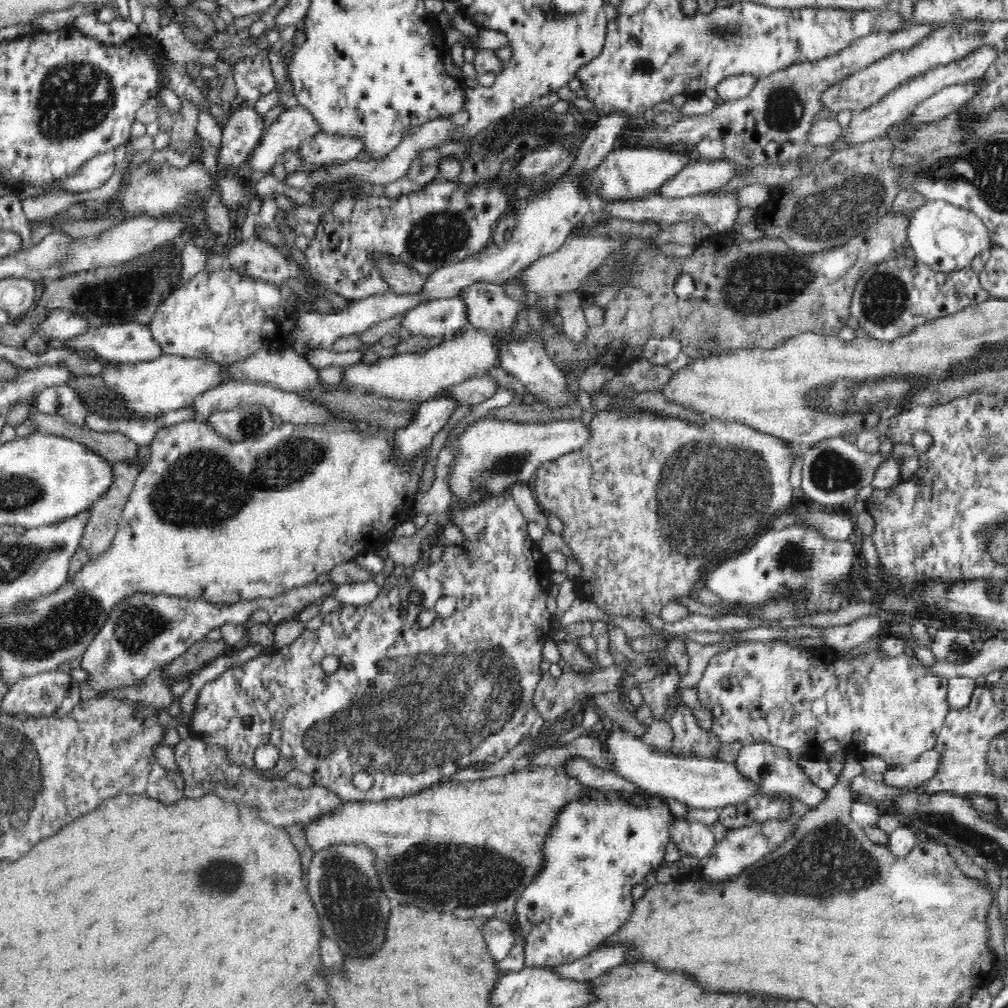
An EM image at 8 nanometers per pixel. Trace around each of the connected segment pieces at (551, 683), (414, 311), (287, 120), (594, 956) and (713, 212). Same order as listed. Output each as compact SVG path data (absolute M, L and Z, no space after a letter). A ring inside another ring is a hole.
M612 665L593 673L578 673L570 668L572 674L554 678L549 672L543 673L532 698L532 706L546 722L554 722L568 714L582 694L598 694L598 692L621 691L622 677L625 674L623 665Z
M442 297L412 308L402 320L402 335L416 337L452 336L469 325L468 306L464 298Z
M303 106L287 109L263 132L262 142L248 159L248 174L270 172L276 160L282 156L280 154L298 147L318 132L321 132L318 122Z
M621 944L600 945L590 954L575 960L570 964L553 967L556 974L568 980L586 982L594 980L598 975L606 973L623 962L627 948Z
M717 192L715 194L702 193L696 196L687 196L684 198L666 198L660 194L652 194L648 197L640 199L624 199L611 200L602 202L603 210L619 219L629 219L630 221L645 222L649 220L656 220L657 222L674 224L676 222L684 222L684 220L700 219L706 222L708 228L713 233L727 233L733 231L734 223L738 218L738 211L740 210L737 192L730 192L730 194L723 194Z

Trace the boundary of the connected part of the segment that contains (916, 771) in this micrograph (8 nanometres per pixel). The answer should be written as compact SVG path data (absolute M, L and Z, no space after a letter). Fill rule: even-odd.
M934 749L924 752L919 760L902 766L890 767L884 773L882 784L885 789L917 787L931 780L937 773L941 755Z

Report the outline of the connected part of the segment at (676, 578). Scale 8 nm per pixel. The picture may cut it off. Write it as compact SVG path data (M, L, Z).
M596 388L591 396L591 404L594 405L596 409L595 416L592 416L591 426L591 438L588 442L580 447L574 452L569 452L568 455L562 455L556 460L546 462L538 468L538 476L536 476L536 482L534 482L534 488L536 488L536 501L538 504L544 506L545 513L554 513L563 522L563 532L562 538L566 540L568 548L572 550L572 556L575 556L576 564L580 564L580 576L576 576L575 580L572 580L575 588L575 599L582 596L582 600L588 600L594 604L596 607L602 609L602 612L608 613L609 618L617 616L626 616L626 618L640 618L640 616L660 616L660 612L664 612L664 606L670 602L670 600L680 600L680 597L684 597L684 600L688 600L688 596L692 596L692 592L696 592L696 588L704 588L704 579L708 574L708 571L714 565L724 564L724 561L730 560L732 557L740 556L741 553L746 552L746 550L753 544L753 541L757 539L762 533L768 532L772 529L773 520L776 519L776 512L786 512L794 503L792 503L792 484L788 482L790 474L790 466L798 454L798 450L795 450L790 443L786 443L784 439L778 439L776 437L758 432L754 428L745 426L744 424L732 421L724 422L712 418L704 418L704 424L692 424L692 420L680 420L680 416L670 416L670 414L665 414L664 412L648 412L648 408L632 408L632 412L624 412L624 408L620 408L620 404L616 404L616 394L609 392L602 392L601 388Z

